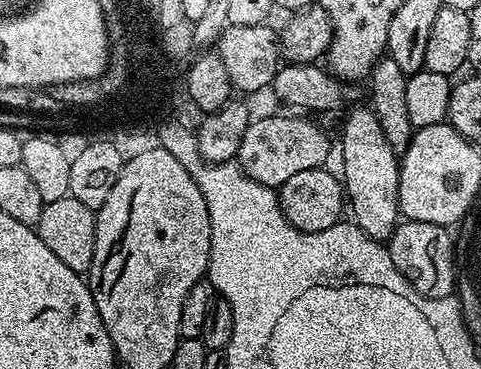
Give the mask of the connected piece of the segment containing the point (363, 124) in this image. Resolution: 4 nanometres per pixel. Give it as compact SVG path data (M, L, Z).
M365 107L365 109L353 109L345 117L345 122L341 125L341 169L339 168L340 176L343 178L343 188L347 198L348 208L353 208L352 220L357 224L363 232L369 236L373 241L382 243L388 242L389 237L393 234L394 229L399 224L401 217L401 208L397 200L399 199L399 153L398 150L391 147L391 143L387 143L387 135L383 131L383 127L379 123L379 119L373 114L372 108Z

